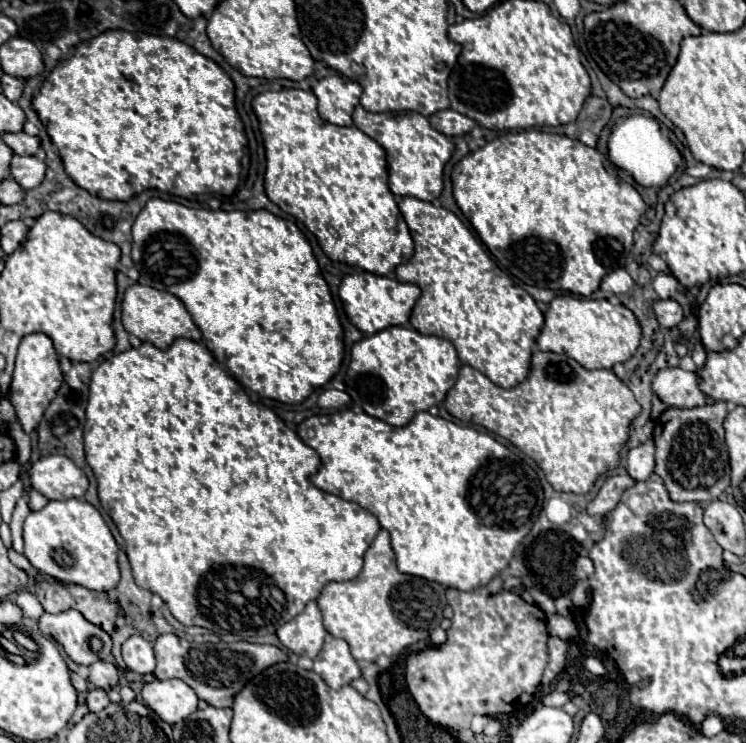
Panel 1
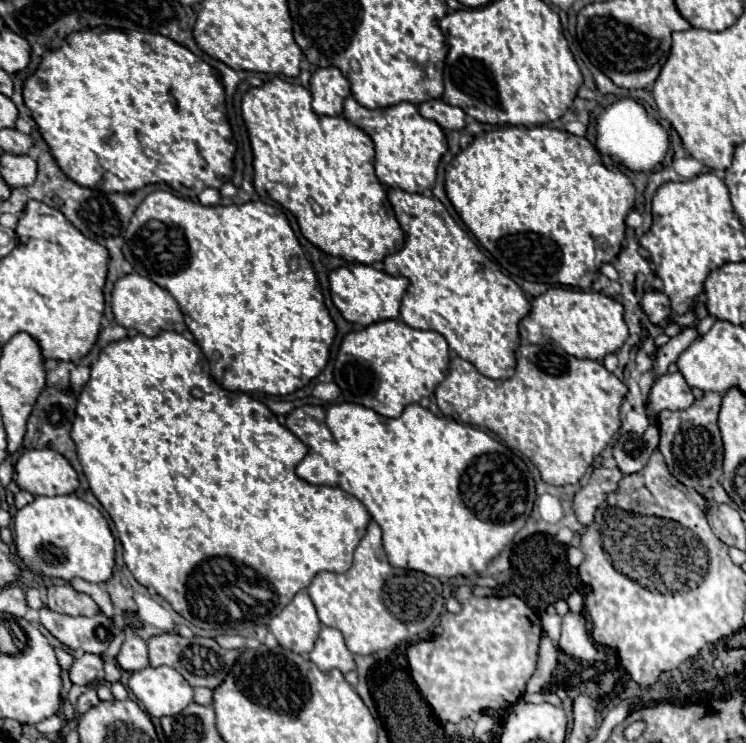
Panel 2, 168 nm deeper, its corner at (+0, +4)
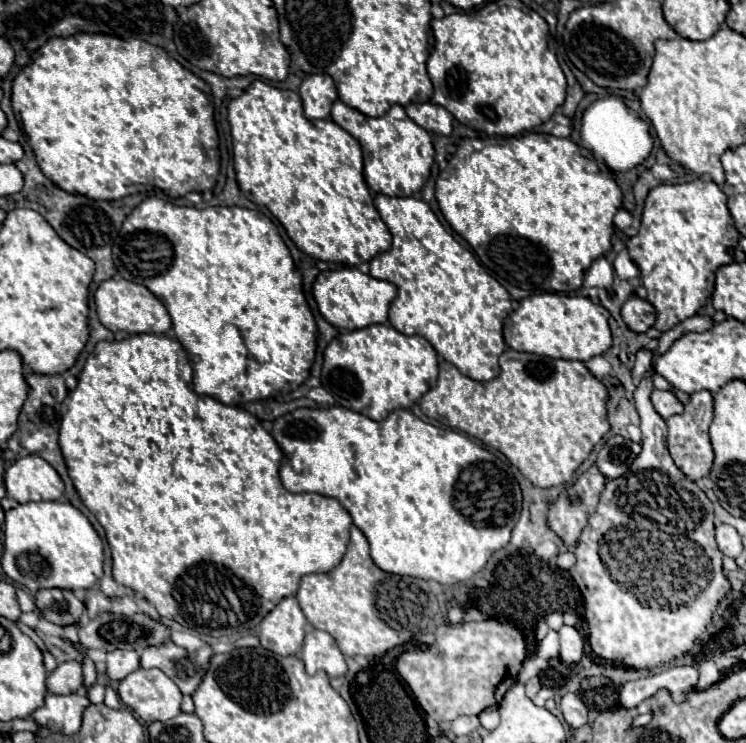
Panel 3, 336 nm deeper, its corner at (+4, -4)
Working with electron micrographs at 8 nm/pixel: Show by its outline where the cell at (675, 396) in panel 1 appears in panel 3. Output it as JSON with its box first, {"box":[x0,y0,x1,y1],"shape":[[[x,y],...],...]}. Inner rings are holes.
{"box":[651,390,683,418],"shape":[[[653,390],[651,402],[653,402],[653,406],[655,406],[655,410],[659,412],[661,418],[669,418],[673,414],[681,414],[683,412],[683,404],[669,390]]]}

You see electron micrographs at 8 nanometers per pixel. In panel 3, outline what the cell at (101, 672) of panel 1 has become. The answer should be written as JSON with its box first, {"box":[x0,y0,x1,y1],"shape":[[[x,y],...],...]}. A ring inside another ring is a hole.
{"box":[47,662,83,694],"shape":[[[63,662],[47,676],[47,690],[53,694],[73,694],[83,686],[81,662]]]}

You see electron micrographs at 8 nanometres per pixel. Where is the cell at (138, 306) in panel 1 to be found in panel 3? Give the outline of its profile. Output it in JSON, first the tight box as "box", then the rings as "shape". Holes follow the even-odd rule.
{"box":[95,278,171,334],"shape":[[[113,278],[105,280],[95,292],[95,302],[101,324],[111,332],[125,330],[129,334],[141,334],[141,332],[165,334],[171,328],[171,316],[167,308],[141,284],[129,280],[113,280]]]}

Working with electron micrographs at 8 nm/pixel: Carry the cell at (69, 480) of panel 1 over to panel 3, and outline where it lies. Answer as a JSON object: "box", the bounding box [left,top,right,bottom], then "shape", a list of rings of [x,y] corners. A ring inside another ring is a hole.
{"box":[5,454,65,504],"shape":[[[37,454],[15,460],[5,472],[7,496],[25,504],[39,500],[59,500],[65,484],[57,470]]]}

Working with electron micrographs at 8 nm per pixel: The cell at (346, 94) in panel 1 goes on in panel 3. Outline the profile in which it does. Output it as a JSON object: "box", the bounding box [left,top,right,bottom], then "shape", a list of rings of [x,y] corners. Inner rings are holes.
{"box":[299,74,339,120],"shape":[[[315,74],[303,80],[299,88],[303,100],[305,116],[311,120],[327,120],[331,116],[331,106],[339,98],[333,78],[327,74]]]}

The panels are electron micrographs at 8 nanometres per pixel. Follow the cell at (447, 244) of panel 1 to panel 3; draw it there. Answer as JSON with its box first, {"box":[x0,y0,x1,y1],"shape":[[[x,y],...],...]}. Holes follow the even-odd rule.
{"box":[371,194,513,382],"shape":[[[385,194],[375,196],[375,208],[379,210],[383,222],[389,226],[393,244],[389,252],[371,260],[371,276],[397,286],[399,294],[389,306],[389,324],[403,334],[417,334],[427,338],[439,356],[459,368],[461,374],[487,382],[501,374],[499,356],[505,350],[503,322],[513,312],[511,298],[507,290],[491,278],[475,256],[461,246],[437,220],[431,208],[417,198],[389,198]]]}

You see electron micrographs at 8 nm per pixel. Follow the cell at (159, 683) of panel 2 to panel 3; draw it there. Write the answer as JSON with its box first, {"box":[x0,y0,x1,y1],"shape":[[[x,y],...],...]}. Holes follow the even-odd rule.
{"box":[117,668,181,724],"shape":[[[137,668],[119,682],[117,692],[147,724],[171,720],[181,712],[181,690],[157,668]]]}

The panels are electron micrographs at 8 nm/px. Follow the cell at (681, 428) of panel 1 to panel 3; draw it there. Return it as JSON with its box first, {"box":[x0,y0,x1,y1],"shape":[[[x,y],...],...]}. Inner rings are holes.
{"box":[667,390,713,482],"shape":[[[707,390],[691,394],[691,400],[685,404],[685,412],[667,418],[667,428],[669,428],[667,448],[673,462],[685,474],[687,480],[697,482],[699,478],[711,472],[711,466],[713,466],[713,448],[709,442],[711,420],[713,420],[713,396]]]}

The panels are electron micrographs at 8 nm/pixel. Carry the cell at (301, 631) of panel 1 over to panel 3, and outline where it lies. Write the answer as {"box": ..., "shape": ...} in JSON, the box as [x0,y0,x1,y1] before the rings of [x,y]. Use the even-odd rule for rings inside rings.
{"box":[259,596,307,656],"shape":[[[287,596],[263,618],[259,638],[267,650],[277,652],[279,656],[295,656],[301,652],[305,628],[307,618],[299,602],[295,596]]]}

